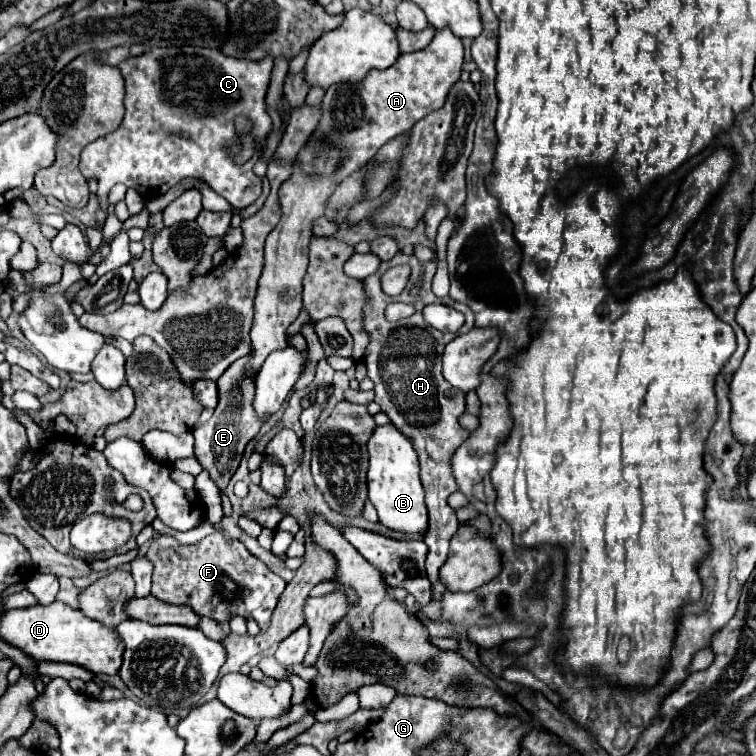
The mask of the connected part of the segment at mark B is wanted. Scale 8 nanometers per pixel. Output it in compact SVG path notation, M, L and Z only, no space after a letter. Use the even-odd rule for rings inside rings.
M392 424L378 426L368 440L370 468L368 468L368 498L378 510L378 520L390 530L406 534L426 534L428 510L424 502L424 488L420 482L420 464L410 440L404 440Z

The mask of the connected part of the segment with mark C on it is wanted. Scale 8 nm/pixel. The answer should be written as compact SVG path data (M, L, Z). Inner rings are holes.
M194 46L150 48L148 52L140 56L120 62L118 70L126 82L124 120L116 132L88 144L80 158L80 172L88 180L98 182L96 196L98 196L100 211L96 213L97 218L105 218L108 214L108 190L114 184L126 184L128 188L134 188L136 192L140 192L140 188L156 190L158 194L158 190L172 188L184 178L198 178L206 182L214 192L224 196L236 210L250 206L262 192L262 180L252 172L252 166L256 164L260 156L260 150L250 162L246 162L244 166L236 166L232 154L226 150L226 144L232 144L232 148L238 150L234 118L242 114L254 122L252 136L256 138L256 142L260 146L266 144L266 136L272 128L272 120L266 114L264 96L270 82L272 62L274 62L272 54L264 56L258 62L252 62L252 60L238 60L232 56L224 56L212 48L194 48ZM182 132L186 132L190 138L188 140L182 138L180 136Z

